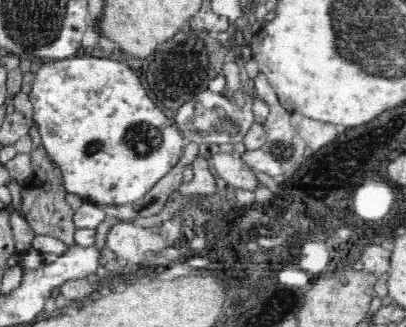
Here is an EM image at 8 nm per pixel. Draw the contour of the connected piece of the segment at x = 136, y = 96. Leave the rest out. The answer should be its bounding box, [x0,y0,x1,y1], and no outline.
[29,52,186,207]

